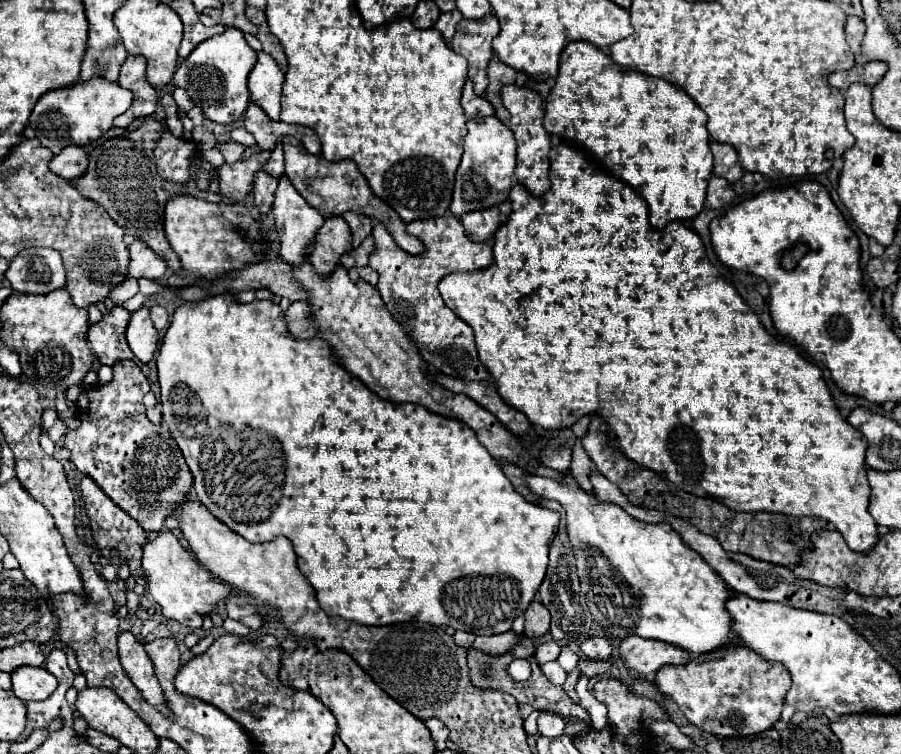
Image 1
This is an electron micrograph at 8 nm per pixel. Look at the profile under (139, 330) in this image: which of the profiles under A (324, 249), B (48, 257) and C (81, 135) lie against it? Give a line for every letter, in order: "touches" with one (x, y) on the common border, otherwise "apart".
A: apart
B: apart
C: apart

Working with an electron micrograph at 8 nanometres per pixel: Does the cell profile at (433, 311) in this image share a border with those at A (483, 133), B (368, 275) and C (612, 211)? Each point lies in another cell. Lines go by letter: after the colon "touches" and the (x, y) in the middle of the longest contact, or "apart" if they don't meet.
A: touches (455, 216)
B: touches (375, 271)
C: touches (462, 271)

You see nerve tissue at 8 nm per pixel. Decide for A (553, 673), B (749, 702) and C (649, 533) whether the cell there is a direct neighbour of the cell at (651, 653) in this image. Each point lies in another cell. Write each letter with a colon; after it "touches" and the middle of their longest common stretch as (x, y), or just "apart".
A: apart
B: touches (672, 664)
C: touches (660, 640)

